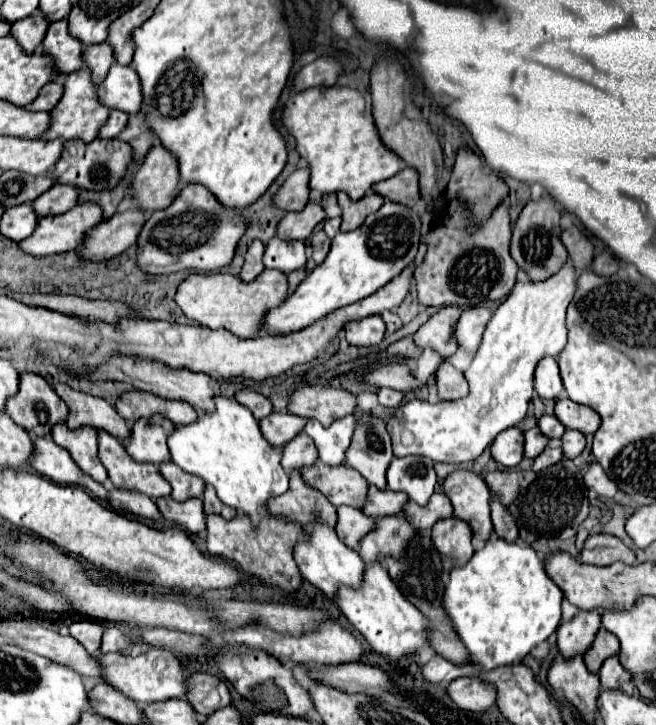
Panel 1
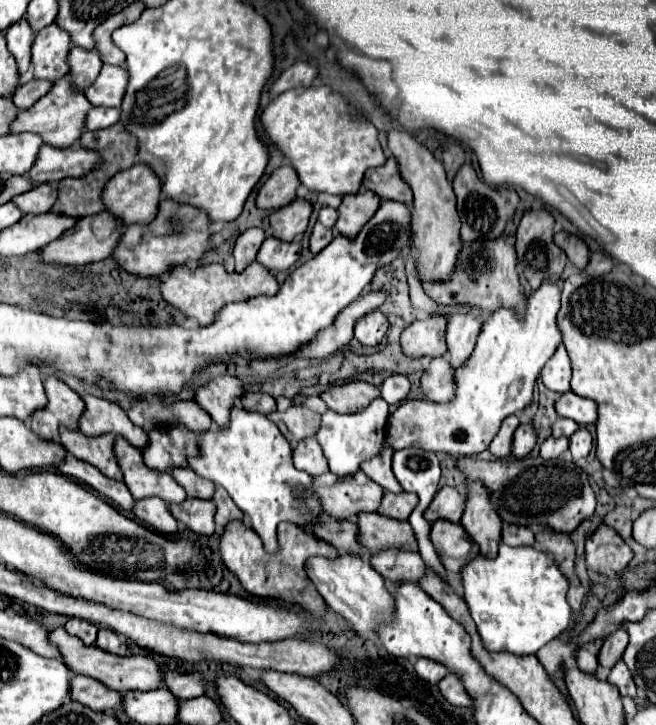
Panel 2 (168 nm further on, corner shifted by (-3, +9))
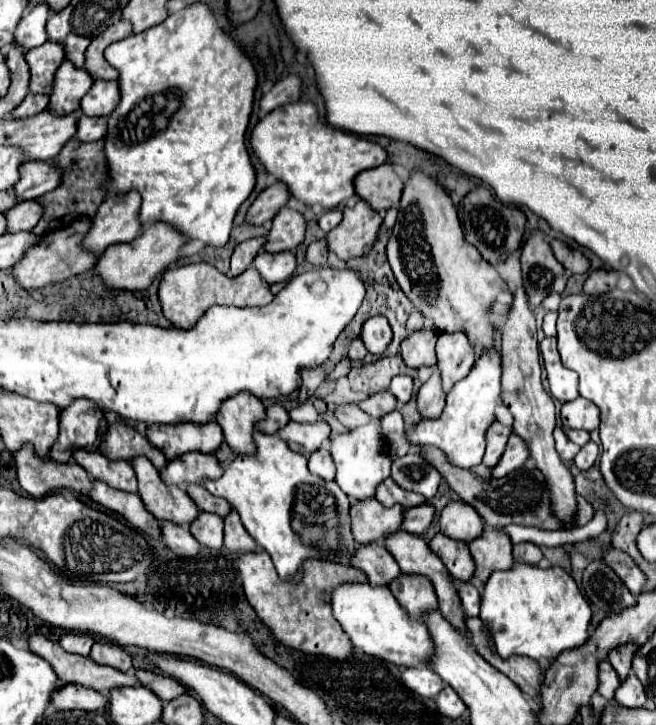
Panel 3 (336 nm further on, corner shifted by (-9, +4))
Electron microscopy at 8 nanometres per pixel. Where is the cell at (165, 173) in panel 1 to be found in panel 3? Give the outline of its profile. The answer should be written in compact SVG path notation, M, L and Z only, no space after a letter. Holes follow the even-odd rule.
M136 190L108 196L98 208L98 216L94 218L90 236L86 236L86 248L94 248L94 252L102 254L112 244L136 240L142 232L138 214L140 202L142 198Z

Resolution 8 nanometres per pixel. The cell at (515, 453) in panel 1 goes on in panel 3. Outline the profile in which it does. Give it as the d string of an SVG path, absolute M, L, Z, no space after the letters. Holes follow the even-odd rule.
M494 422L492 428L486 432L486 440L488 440L488 448L486 448L486 456L484 456L484 464L488 468L496 466L498 460L502 458L506 444L508 444L508 436L512 434L512 428L502 426L500 422Z

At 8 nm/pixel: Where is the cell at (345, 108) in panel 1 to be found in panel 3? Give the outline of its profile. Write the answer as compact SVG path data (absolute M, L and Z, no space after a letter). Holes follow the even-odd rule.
M294 102L294 104L286 104L286 106L272 110L252 130L250 144L252 144L252 150L258 156L258 160L266 166L266 170L270 174L274 174L278 180L282 180L290 188L290 194L294 198L302 200L306 206L320 204L328 210L336 208L340 202L354 196L354 178L362 170L382 166L388 158L386 150L380 144L376 144L368 138L358 138L356 134L350 134L344 130L334 130L332 126L322 122L316 106L312 102Z

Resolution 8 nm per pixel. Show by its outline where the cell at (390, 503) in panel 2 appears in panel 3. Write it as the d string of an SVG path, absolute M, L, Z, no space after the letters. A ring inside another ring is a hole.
M420 504L420 506L414 506L414 508L406 508L402 530L424 534L426 528L430 526L432 518L434 518L434 506L432 504Z

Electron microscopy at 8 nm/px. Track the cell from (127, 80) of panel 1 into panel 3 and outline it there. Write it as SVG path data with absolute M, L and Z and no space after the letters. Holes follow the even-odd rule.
M96 80L90 92L82 98L82 114L86 116L110 116L118 108L120 92L116 80Z

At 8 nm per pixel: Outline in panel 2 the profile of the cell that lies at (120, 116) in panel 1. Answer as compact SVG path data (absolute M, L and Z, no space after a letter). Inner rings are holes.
M92 107L86 115L86 129L96 131L96 129L106 129L114 125L120 119L120 109L110 109L110 107Z

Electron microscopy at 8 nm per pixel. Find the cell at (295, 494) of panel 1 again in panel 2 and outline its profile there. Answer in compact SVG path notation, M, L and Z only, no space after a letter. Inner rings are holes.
M324 517L322 523L318 523L314 527L314 531L320 539L334 545L340 553L360 555L360 557L366 557L366 559L368 559L368 555L372 555L368 549L360 547L360 543L356 541L356 533L358 533L356 523L348 523L348 521L334 523L330 517Z

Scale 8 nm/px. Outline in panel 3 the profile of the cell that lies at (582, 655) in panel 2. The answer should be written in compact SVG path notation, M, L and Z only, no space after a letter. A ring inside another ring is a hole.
M602 660L598 666L598 694L602 694L606 700L612 700L614 692L618 688L618 682L620 682L620 678L616 676L610 662Z

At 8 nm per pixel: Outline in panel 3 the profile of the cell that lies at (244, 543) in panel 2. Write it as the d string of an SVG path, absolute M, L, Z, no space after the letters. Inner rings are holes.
M266 550L240 554L236 566L240 572L242 588L248 602L256 610L258 618L274 632L274 636L280 642L284 642L290 648L302 650L306 654L322 654L322 656L340 658L340 660L350 656L352 644L350 644L350 638L344 634L342 626L338 624L338 620L332 616L330 592L342 582L364 582L366 574L346 564L308 558L304 560L302 580L296 584L288 584L286 580L276 576L274 564L272 560L268 560Z

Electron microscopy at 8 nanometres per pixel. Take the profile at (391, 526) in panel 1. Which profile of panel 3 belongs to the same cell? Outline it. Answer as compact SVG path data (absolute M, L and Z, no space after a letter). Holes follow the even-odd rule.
M400 574L390 582L390 592L394 592L396 600L410 612L410 616L420 618L424 612L438 608L432 582L420 574Z

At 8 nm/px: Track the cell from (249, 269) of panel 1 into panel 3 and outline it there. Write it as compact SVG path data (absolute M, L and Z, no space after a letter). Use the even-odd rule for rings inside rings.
M264 236L262 238L250 238L250 240L242 242L242 244L238 244L234 254L232 254L232 270L230 270L230 274L232 276L242 274L254 262L256 254L260 250L264 250L264 244L266 244Z

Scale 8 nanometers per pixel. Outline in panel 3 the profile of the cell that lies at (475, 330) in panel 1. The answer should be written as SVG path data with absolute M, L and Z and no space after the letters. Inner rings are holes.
M464 332L440 334L436 354L438 354L438 368L442 372L442 386L446 392L454 386L454 382L462 380L470 372L476 360L476 348L472 346L472 342Z

